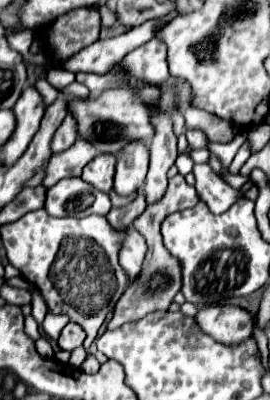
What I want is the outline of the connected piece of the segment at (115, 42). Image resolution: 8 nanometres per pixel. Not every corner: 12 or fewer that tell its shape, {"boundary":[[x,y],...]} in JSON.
{"boundary":[[164,17],[114,39],[98,39],[62,61],[74,71],[106,73],[150,41]]}

